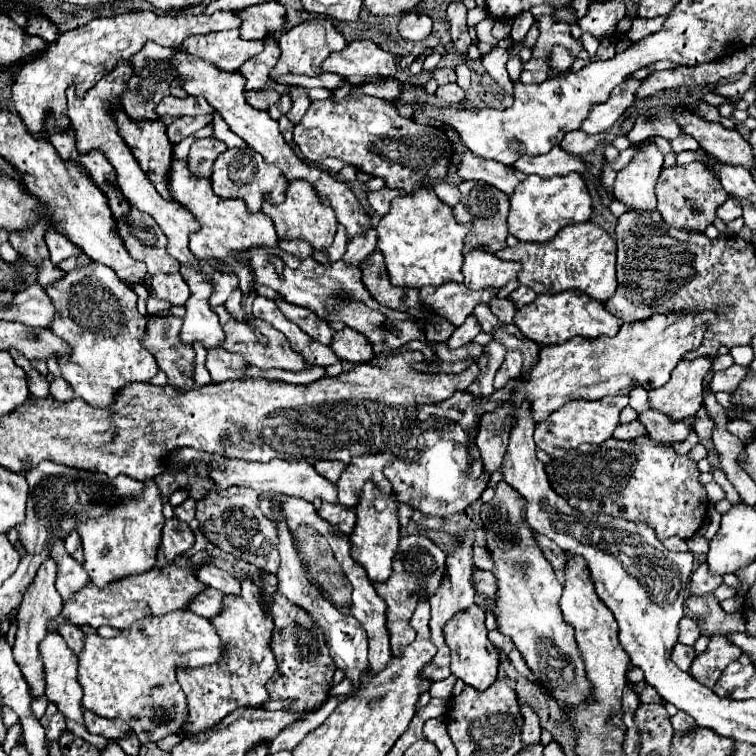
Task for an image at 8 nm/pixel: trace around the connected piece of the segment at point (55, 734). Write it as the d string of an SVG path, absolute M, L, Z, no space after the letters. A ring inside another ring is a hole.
M49 702L49 706L47 706L45 716L41 718L41 726L45 728L47 740L59 740L59 736L67 730L65 720L63 720L63 714L61 714L61 712L55 708L55 704L51 704L51 702Z

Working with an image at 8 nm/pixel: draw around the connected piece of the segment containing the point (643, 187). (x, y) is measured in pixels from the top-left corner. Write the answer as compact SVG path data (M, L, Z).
M651 142L645 146L639 146L633 160L617 172L613 194L617 200L627 204L631 210L647 208L655 210L657 196L655 196L655 184L661 172L663 154L659 148Z

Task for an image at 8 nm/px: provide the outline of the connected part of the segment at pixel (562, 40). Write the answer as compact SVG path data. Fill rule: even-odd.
M537 16L535 22L537 22L537 28L539 28L539 38L531 46L533 58L529 62L523 62L523 70L549 72L547 56L549 56L551 48L557 46L557 44L563 44L573 56L577 56L577 52L581 50L581 44L571 38L569 24L557 22L553 16Z

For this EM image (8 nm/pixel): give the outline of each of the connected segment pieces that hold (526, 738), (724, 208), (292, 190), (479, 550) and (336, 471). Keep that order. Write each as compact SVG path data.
M519 704L519 706L523 712L523 744L539 744L541 726L537 714L527 704Z
M733 198L725 200L725 202L717 208L717 216L719 216L723 222L731 222L731 220L739 218L739 216L741 216L741 204L739 204L739 200L733 200Z
M291 180L285 192L285 202L281 204L263 202L261 210L273 220L275 230L279 232L279 238L305 238L317 250L325 250L333 242L333 236L337 230L335 212L327 204L327 200L319 198L319 194L313 190L313 186L307 180Z
M477 530L475 532L475 544L473 544L473 566L481 570L491 570L493 562L489 560L489 552L485 548L485 532Z
M321 460L319 464L315 464L313 466L323 478L327 478L329 482L337 482L339 480L339 476L341 476L341 472L343 472L343 468L345 468L345 464L343 462L339 462L339 460Z

